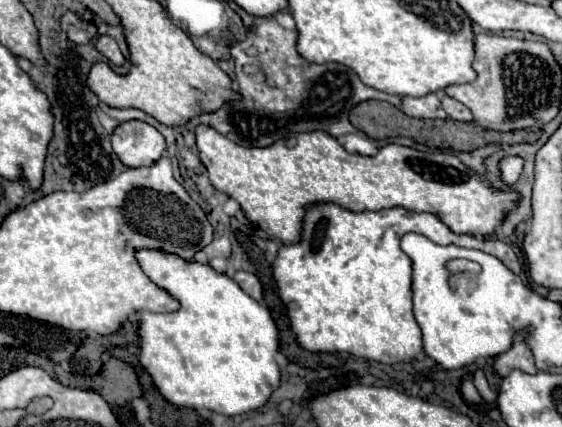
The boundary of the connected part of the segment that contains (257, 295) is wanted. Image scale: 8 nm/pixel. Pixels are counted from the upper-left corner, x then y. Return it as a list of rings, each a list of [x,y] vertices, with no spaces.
[[[240,270],[240,272],[234,274],[234,280],[236,280],[236,284],[238,284],[250,298],[254,298],[254,300],[258,300],[258,302],[262,300],[262,286],[260,286],[258,278],[256,278],[252,272]]]

